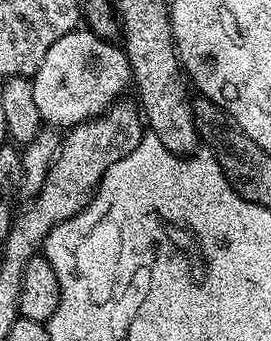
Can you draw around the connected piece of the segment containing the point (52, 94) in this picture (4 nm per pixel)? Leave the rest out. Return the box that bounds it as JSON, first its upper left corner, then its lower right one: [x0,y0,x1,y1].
[30,29,132,129]

